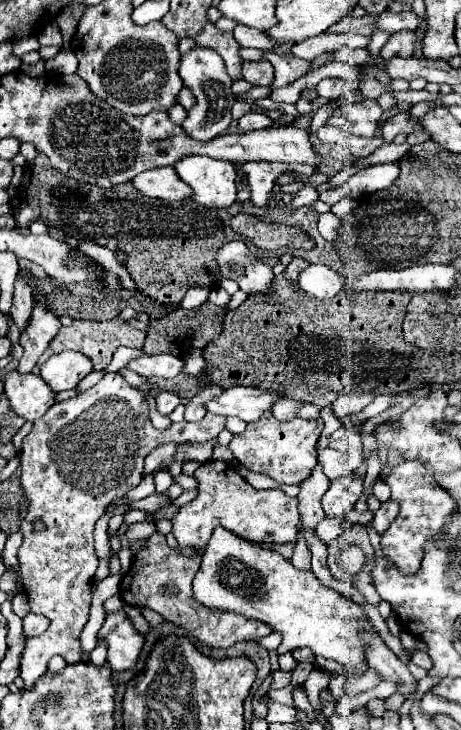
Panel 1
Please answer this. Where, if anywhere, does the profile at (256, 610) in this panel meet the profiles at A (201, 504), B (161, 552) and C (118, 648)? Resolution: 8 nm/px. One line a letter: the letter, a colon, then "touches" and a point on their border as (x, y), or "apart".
A: touches (234, 535)
B: touches (223, 609)
C: apart

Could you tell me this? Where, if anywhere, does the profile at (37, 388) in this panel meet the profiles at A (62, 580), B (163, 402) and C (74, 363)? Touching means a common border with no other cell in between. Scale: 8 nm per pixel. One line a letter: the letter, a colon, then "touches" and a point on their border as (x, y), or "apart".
A: touches (45, 413)
B: apart
C: touches (47, 384)

